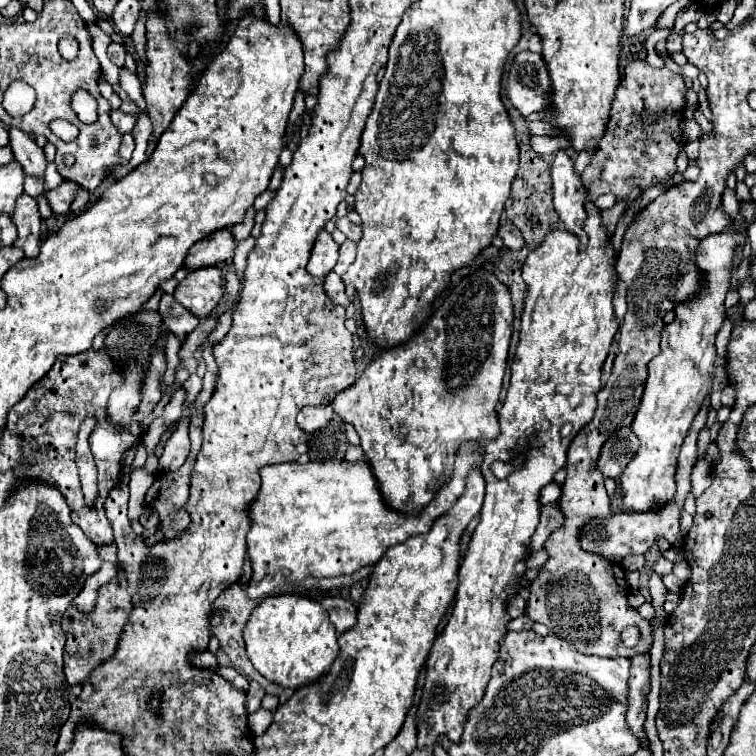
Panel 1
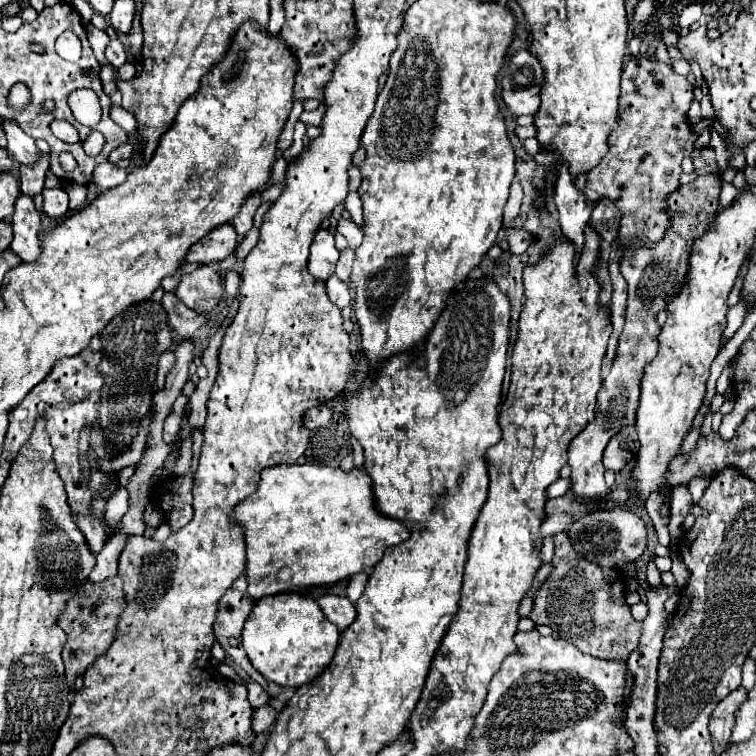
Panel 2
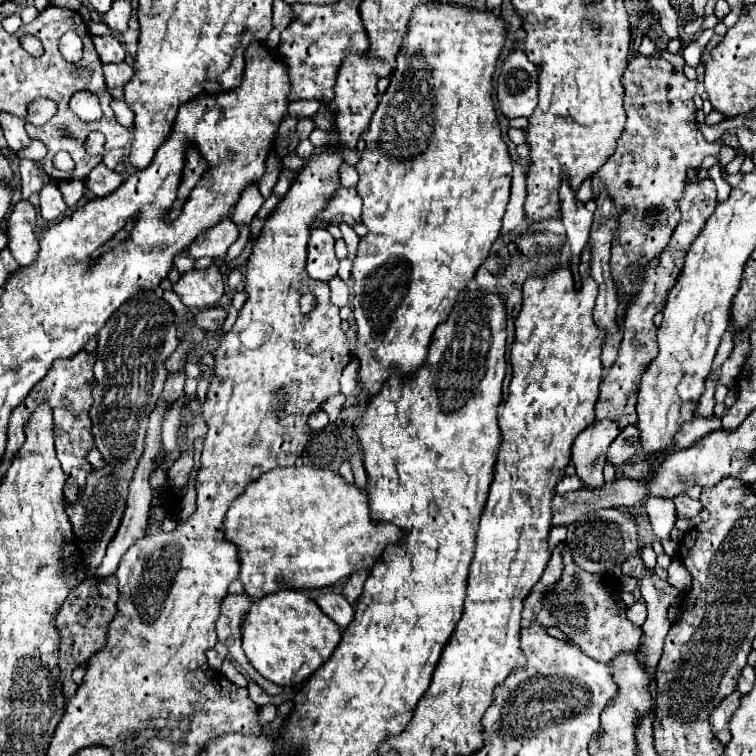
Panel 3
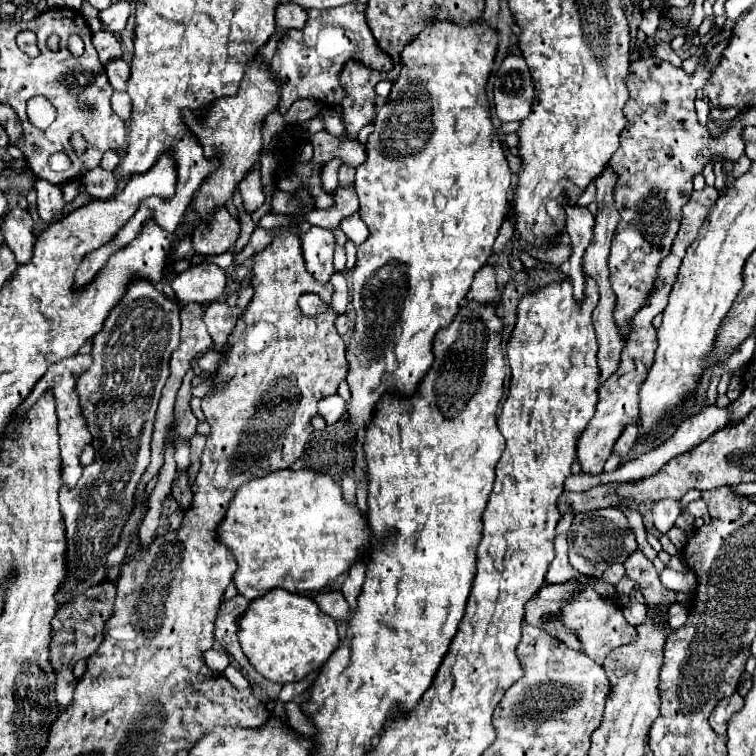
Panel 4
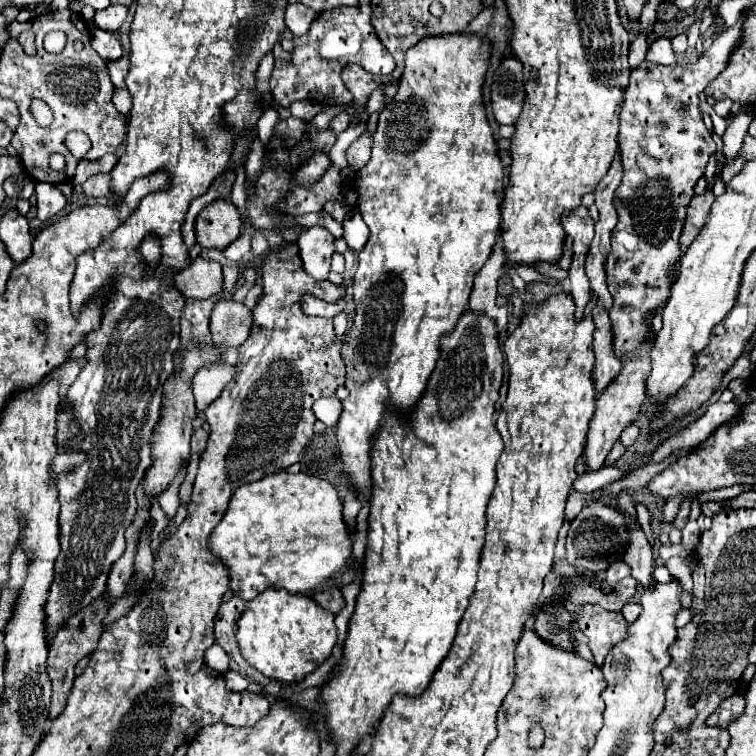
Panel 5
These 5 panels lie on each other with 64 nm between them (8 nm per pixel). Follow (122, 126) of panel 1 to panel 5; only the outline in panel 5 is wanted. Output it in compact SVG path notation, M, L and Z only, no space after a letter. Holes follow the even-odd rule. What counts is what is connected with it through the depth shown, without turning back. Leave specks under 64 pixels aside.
M116 88L114 90L114 104L116 108L126 116L130 112L130 106L132 106L132 100L130 100L130 92L126 88Z

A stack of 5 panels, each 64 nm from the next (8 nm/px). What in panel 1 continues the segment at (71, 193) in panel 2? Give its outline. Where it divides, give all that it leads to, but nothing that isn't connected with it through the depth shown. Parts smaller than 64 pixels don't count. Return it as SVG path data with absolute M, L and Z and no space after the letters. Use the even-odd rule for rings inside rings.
M78 188L76 196L74 196L72 204L70 204L70 210L72 210L72 212L80 212L80 210L84 210L84 208L86 208L86 204L88 204L88 190Z

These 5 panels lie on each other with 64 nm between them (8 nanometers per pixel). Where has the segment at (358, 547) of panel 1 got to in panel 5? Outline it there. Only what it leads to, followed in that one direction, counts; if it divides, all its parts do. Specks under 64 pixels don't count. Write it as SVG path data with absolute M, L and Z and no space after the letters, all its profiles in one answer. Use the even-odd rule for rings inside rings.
M278 472L258 482L240 486L230 500L224 518L208 538L212 554L218 556L228 568L230 590L242 600L252 600L268 588L284 588L292 594L318 588L336 572L344 570L344 564L350 560L352 554L352 542L354 534L346 530L342 518L342 504L336 488L332 488L332 484L322 478L308 476L302 472Z

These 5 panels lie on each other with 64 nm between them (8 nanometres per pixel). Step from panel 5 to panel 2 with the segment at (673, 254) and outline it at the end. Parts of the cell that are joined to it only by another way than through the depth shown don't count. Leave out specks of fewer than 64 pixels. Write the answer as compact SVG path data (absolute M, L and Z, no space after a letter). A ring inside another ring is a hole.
M636 56L624 64L620 94L620 124L610 136L610 150L604 160L588 172L586 198L610 198L622 214L618 246L658 244L670 228L666 198L680 188L684 156L698 158L698 134L692 130L688 110L694 100L694 86L664 62L652 62L648 56Z

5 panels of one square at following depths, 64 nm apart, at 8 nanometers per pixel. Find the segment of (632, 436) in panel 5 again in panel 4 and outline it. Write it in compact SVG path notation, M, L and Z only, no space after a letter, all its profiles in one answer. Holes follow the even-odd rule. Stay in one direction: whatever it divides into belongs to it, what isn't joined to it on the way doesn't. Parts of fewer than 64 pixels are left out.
M628 426L614 444L614 450L620 454L620 458L626 458L626 454L632 450L636 440L638 440L638 426Z

